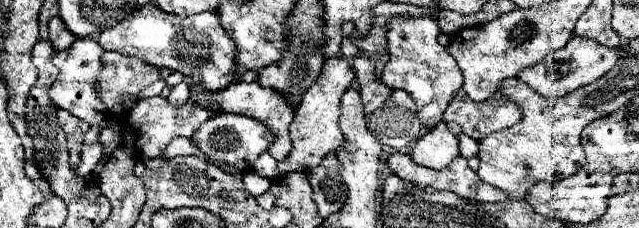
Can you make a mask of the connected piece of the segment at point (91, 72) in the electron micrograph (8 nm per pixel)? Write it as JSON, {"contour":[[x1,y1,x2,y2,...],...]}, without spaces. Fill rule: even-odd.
{"contour":[[74,40,74,44,62,52,56,52,52,62,54,66,60,68,60,74,54,82,54,86,50,88,50,98,58,108,64,108,68,112,72,112,74,116,78,116,80,120,88,122,90,126,98,126,106,120,108,110,106,106,98,100,98,88,96,88,96,76,98,72,102,72,102,60,98,58,98,52,104,52,102,46,94,40]]}

